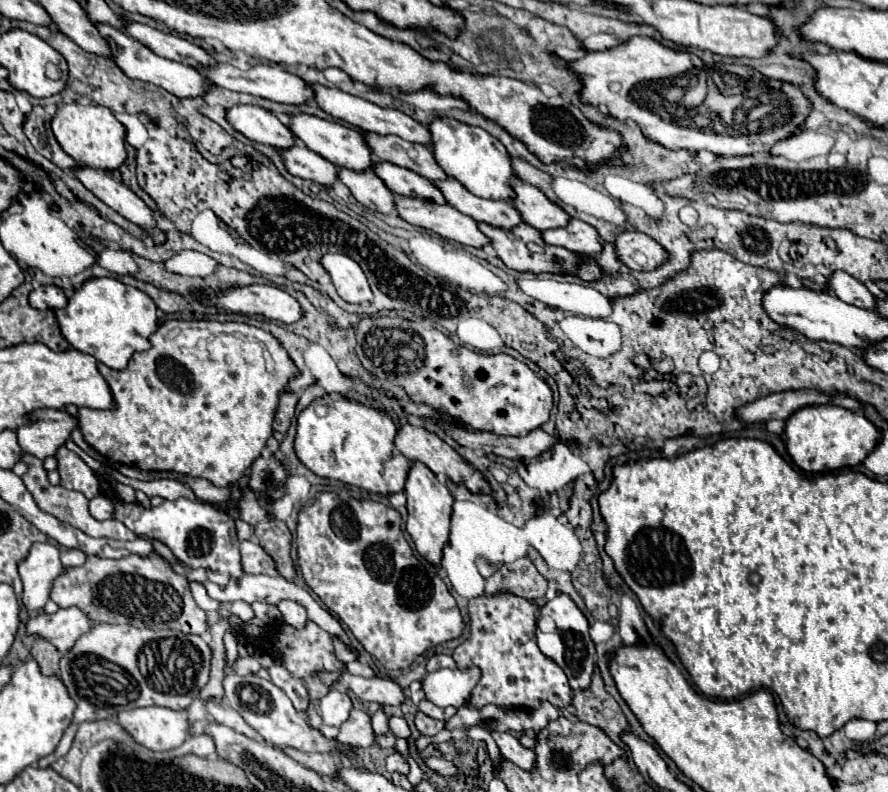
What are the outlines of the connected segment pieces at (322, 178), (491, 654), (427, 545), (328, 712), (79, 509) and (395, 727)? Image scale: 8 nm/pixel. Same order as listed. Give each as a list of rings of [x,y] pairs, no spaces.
[[[296,142],[294,146],[290,148],[282,148],[278,150],[282,160],[284,160],[284,166],[286,170],[292,174],[292,176],[298,176],[298,178],[306,178],[306,180],[312,180],[312,182],[318,182],[326,188],[330,188],[336,180],[338,180],[338,170],[334,164],[330,164],[328,160],[324,160],[322,156],[314,154],[312,150],[308,150],[304,144]]]
[[[504,592],[498,596],[472,598],[468,610],[470,610],[470,636],[452,652],[452,658],[456,660],[458,668],[478,666],[482,670],[482,678],[472,690],[468,706],[482,708],[486,704],[498,704],[508,708],[536,708],[540,706],[540,700],[546,700],[556,708],[564,710],[570,704],[572,688],[568,684],[564,670],[554,660],[548,660],[548,656],[544,656],[536,644],[536,616],[538,616],[536,604]]]
[[[416,460],[410,462],[404,494],[406,494],[406,508],[408,508],[406,530],[412,536],[416,550],[428,562],[440,564],[440,560],[442,560],[442,548],[448,542],[448,534],[450,534],[450,514],[452,514],[452,502],[454,502],[454,498],[450,496],[446,484],[440,482],[438,476],[426,464],[420,464]]]
[[[332,690],[328,692],[328,696],[320,698],[320,716],[324,724],[340,726],[344,720],[348,720],[350,710],[352,710],[352,702],[346,692]]]
[[[24,454],[22,460],[28,464],[28,472],[22,476],[22,480],[24,480],[28,492],[34,496],[36,504],[38,504],[44,512],[48,512],[48,514],[56,516],[58,520],[62,520],[62,522],[66,522],[66,524],[70,524],[70,526],[82,530],[84,534],[88,534],[88,536],[92,536],[92,538],[102,538],[102,536],[104,536],[104,538],[114,538],[114,540],[136,540],[136,536],[134,536],[132,532],[128,532],[128,528],[124,528],[124,524],[120,524],[118,520],[104,520],[104,522],[94,520],[94,518],[90,516],[90,512],[88,512],[88,500],[86,500],[84,494],[80,494],[80,492],[76,492],[76,490],[66,490],[66,488],[62,488],[62,486],[52,486],[52,484],[48,482],[48,478],[46,478],[46,470],[44,470],[40,458]]]
[[[390,718],[390,730],[398,736],[398,738],[410,738],[410,730],[408,730],[408,724],[404,718]]]

